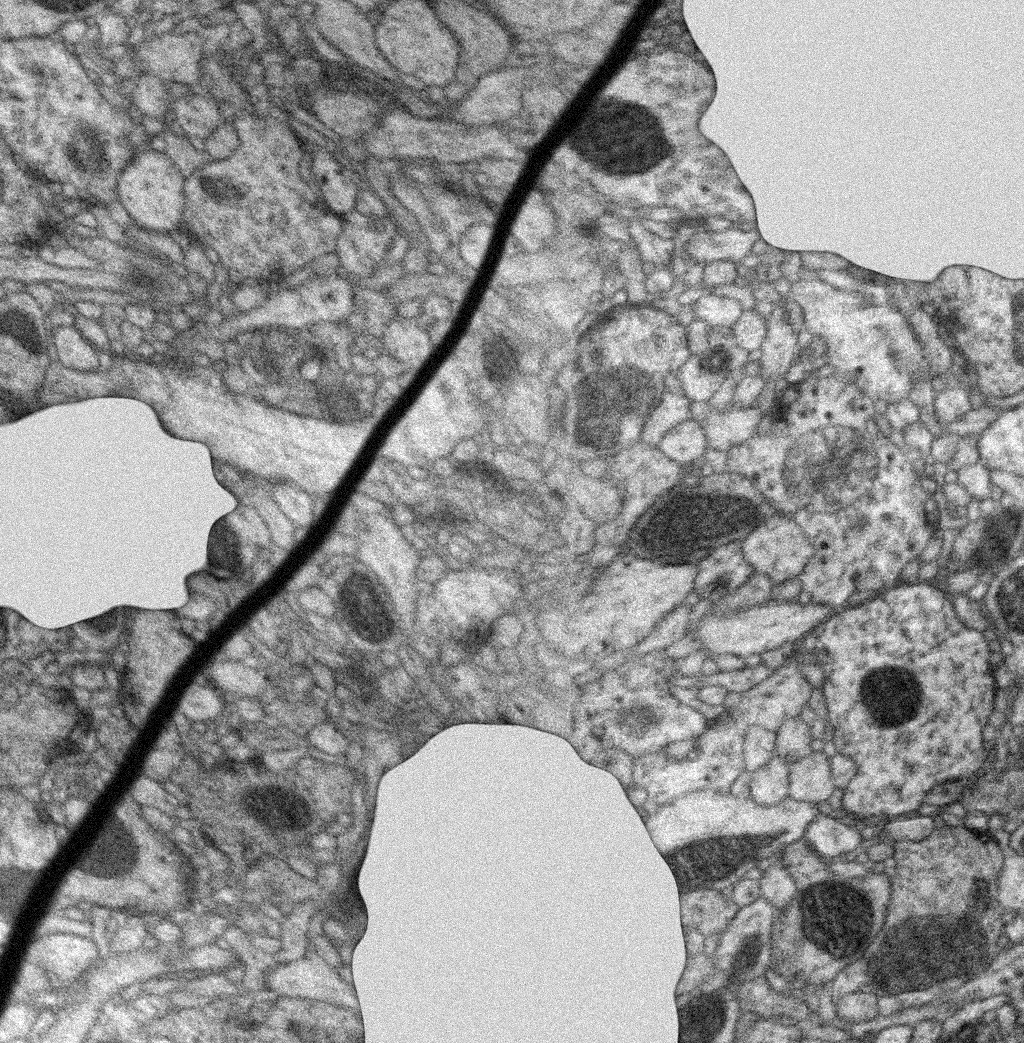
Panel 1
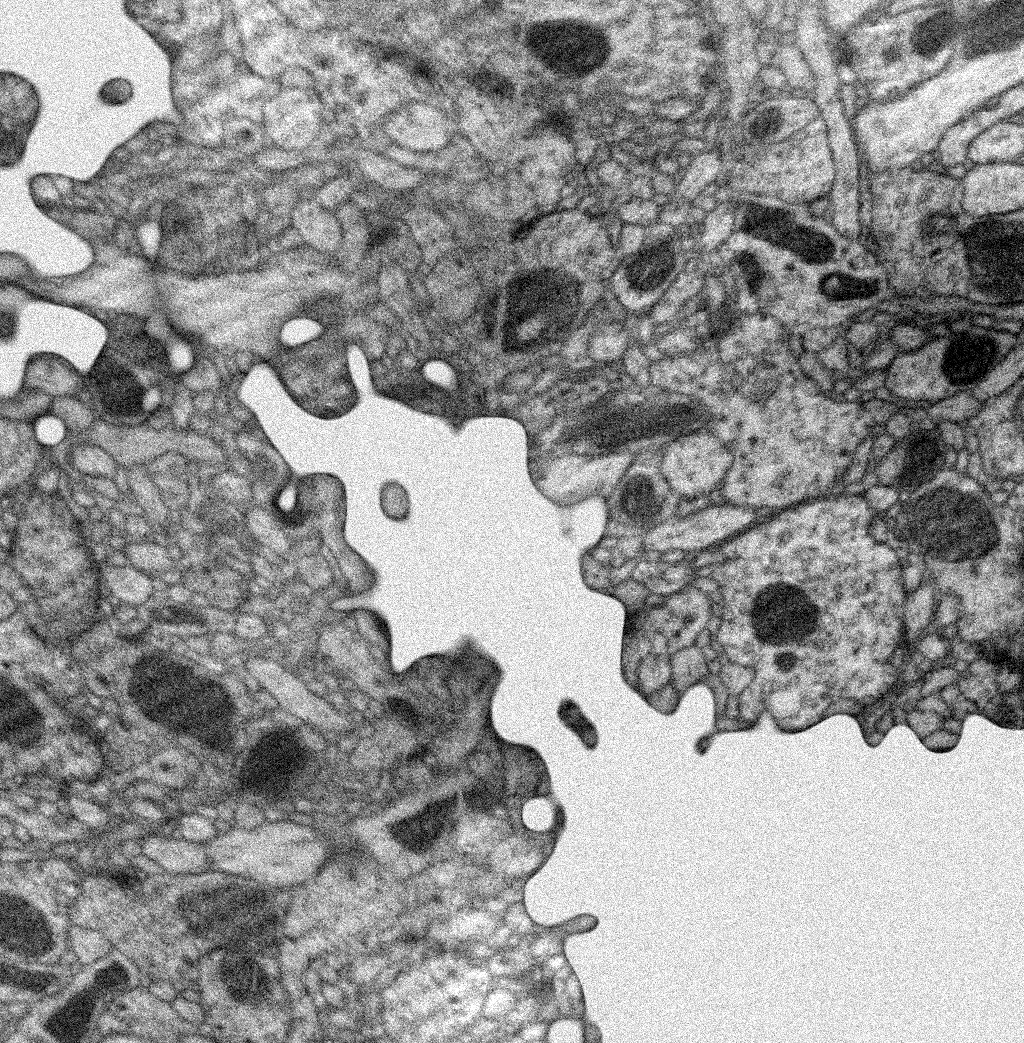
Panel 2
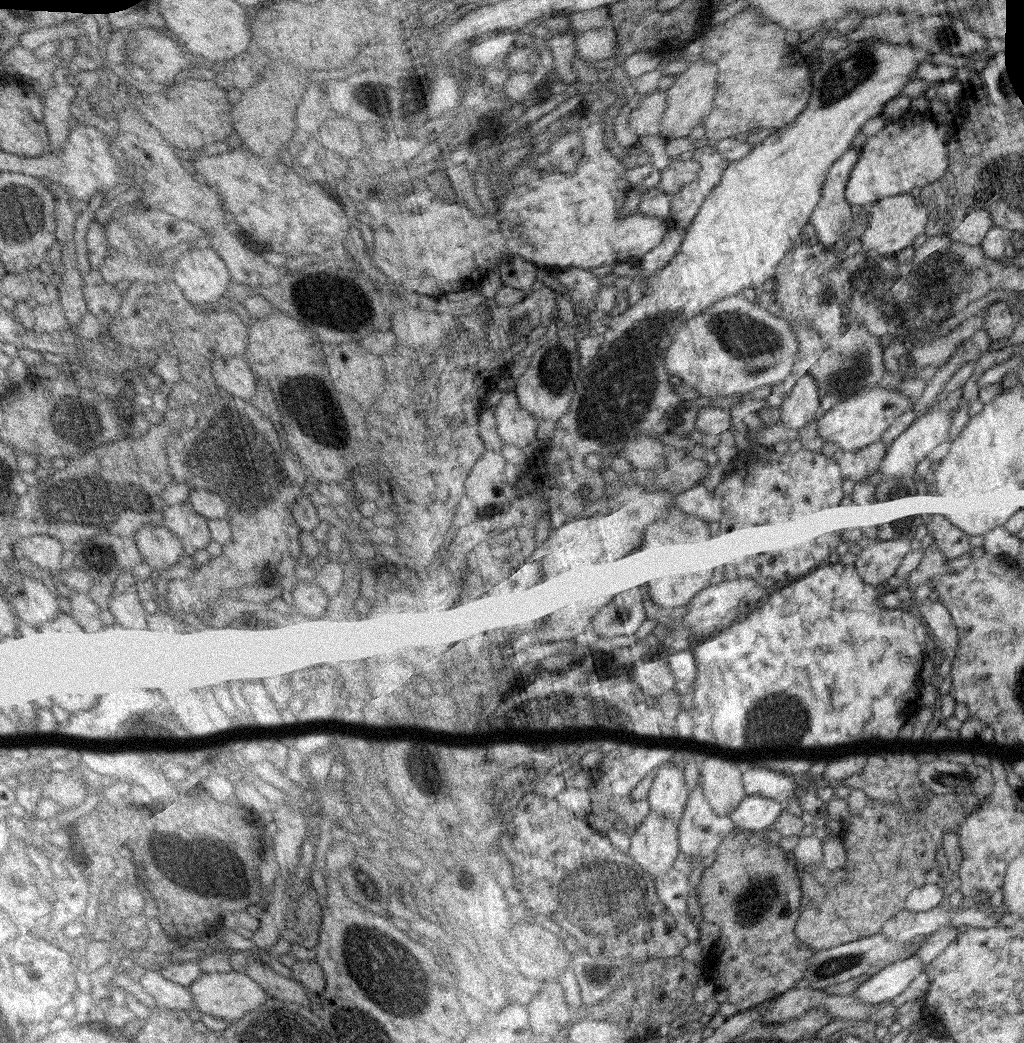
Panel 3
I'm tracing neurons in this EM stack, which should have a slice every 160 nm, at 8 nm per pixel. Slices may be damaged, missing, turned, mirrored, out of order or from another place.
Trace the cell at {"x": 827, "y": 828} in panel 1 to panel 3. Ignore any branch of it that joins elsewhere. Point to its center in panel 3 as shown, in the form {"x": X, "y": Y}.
{"x": 756, "y": 814}

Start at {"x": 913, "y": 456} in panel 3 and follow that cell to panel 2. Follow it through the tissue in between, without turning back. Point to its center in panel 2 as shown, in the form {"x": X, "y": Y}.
{"x": 1013, "y": 369}

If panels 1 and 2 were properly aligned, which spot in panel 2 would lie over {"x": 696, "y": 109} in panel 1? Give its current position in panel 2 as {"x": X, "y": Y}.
{"x": 651, "y": 20}

